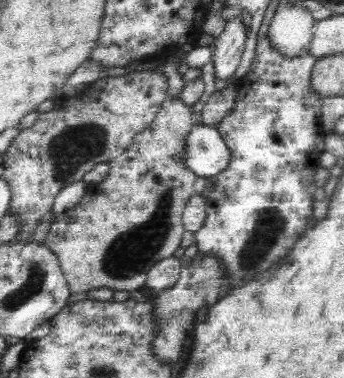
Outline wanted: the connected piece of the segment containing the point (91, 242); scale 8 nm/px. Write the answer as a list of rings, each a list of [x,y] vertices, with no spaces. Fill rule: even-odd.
[[[166,97],[154,122],[151,122],[124,154],[111,160],[110,174],[98,184],[89,184],[82,201],[62,213],[53,222],[46,236],[45,246],[56,255],[60,270],[65,274],[71,294],[89,292],[96,288],[114,291],[138,291],[145,287],[148,271],[160,259],[172,257],[181,247],[184,236],[183,210],[188,200],[196,194],[196,177],[186,167],[185,140],[193,126],[193,114],[177,97]]]

